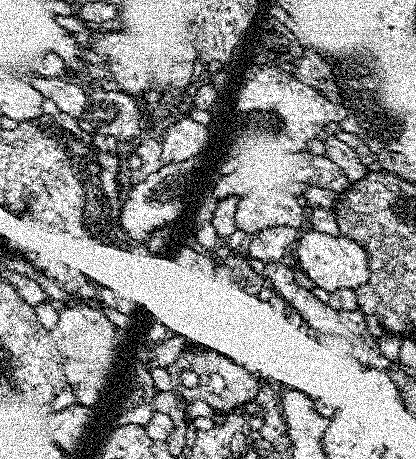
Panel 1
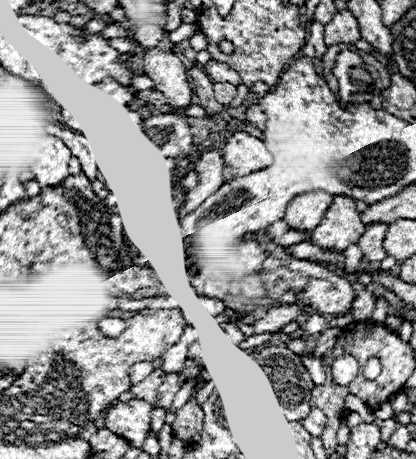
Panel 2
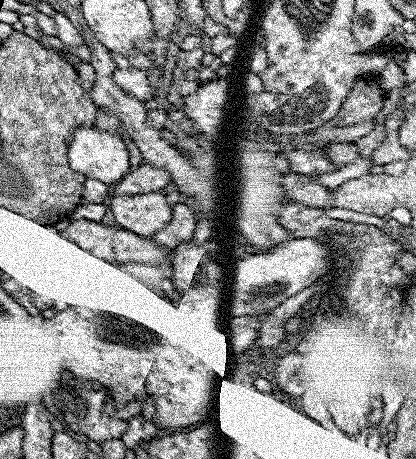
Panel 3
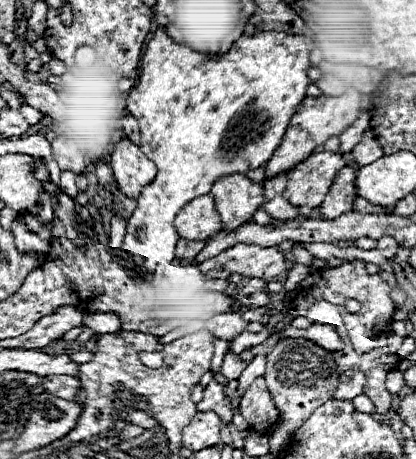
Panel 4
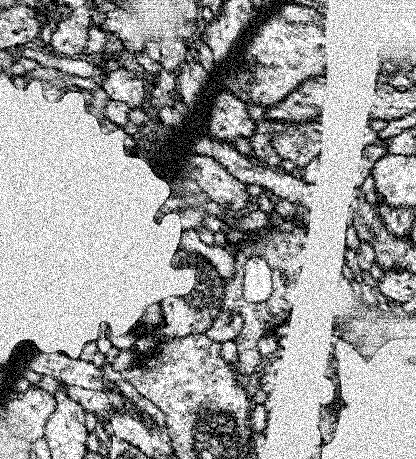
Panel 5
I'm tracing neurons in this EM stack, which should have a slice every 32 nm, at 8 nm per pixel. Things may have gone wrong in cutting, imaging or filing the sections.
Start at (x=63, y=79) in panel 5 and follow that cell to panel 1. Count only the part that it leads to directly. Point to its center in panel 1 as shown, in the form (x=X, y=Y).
(x=19, y=100)

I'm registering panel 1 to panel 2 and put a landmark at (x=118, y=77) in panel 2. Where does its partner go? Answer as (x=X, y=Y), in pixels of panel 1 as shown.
(x=58, y=49)

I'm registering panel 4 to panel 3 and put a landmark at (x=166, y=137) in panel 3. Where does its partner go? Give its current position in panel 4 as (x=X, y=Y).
(x=366, y=243)

